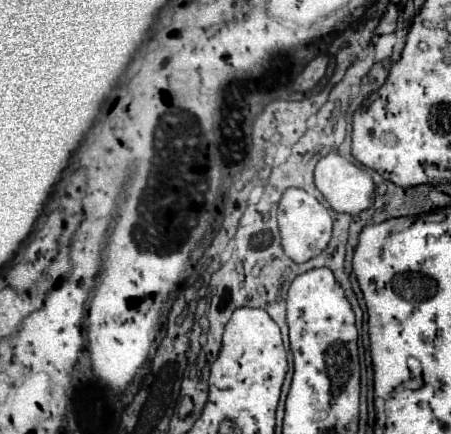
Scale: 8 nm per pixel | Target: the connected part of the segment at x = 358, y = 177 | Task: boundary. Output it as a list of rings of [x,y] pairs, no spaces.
[[[329,153],[323,159],[319,159],[319,163],[315,165],[315,187],[323,193],[323,197],[329,201],[331,209],[337,213],[357,215],[361,211],[369,209],[375,199],[373,179],[363,169],[359,169],[357,165],[353,165],[345,157],[341,157],[339,153]]]

